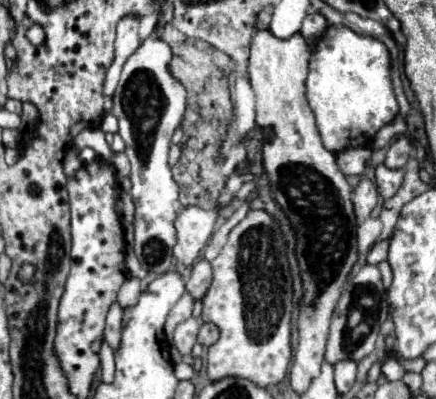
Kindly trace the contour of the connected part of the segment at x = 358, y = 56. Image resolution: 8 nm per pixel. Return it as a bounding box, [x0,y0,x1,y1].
[306,27,398,153]

